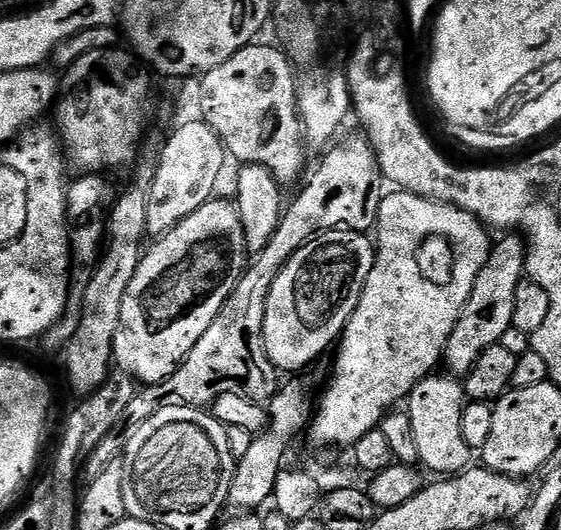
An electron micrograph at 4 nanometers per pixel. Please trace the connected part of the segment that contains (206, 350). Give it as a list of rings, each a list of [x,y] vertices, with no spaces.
[[[357,135],[348,137],[336,148],[331,147],[325,153],[327,156],[319,162],[318,169],[311,174],[310,181],[299,190],[298,197],[285,205],[280,226],[276,226],[276,234],[272,234],[268,246],[264,246],[264,250],[260,250],[247,263],[240,282],[236,282],[220,314],[216,314],[212,326],[204,330],[204,338],[192,346],[185,362],[164,382],[148,384],[135,391],[132,403],[124,409],[120,422],[112,426],[110,435],[90,455],[84,468],[87,477],[93,478],[113,460],[119,459],[130,445],[136,430],[140,430],[140,426],[144,426],[152,414],[168,406],[206,410],[222,394],[240,394],[259,402],[268,402],[277,394],[280,373],[268,358],[262,337],[266,299],[272,290],[272,282],[276,282],[280,270],[284,270],[296,250],[303,248],[309,240],[315,240],[317,236],[324,236],[328,232],[366,234],[378,223],[378,207],[384,195],[382,167],[378,165],[370,141],[365,135]]]

